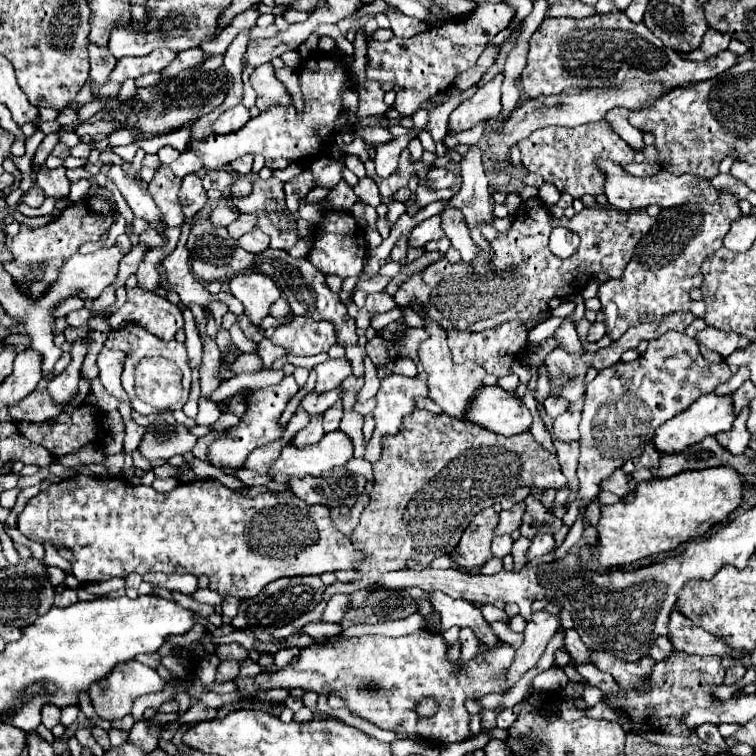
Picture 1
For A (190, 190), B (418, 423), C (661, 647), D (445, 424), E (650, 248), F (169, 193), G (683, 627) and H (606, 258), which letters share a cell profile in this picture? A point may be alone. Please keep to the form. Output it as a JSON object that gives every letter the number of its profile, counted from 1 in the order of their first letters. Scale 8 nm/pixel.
{"A":1,"B":2,"C":3,"D":2,"E":4,"F":5,"G":6,"H":7}

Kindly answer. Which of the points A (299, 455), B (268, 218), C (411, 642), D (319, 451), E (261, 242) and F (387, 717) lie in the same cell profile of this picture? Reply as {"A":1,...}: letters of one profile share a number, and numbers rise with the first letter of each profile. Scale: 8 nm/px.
{"A":1,"B":2,"C":3,"D":1,"E":4,"F":3}

